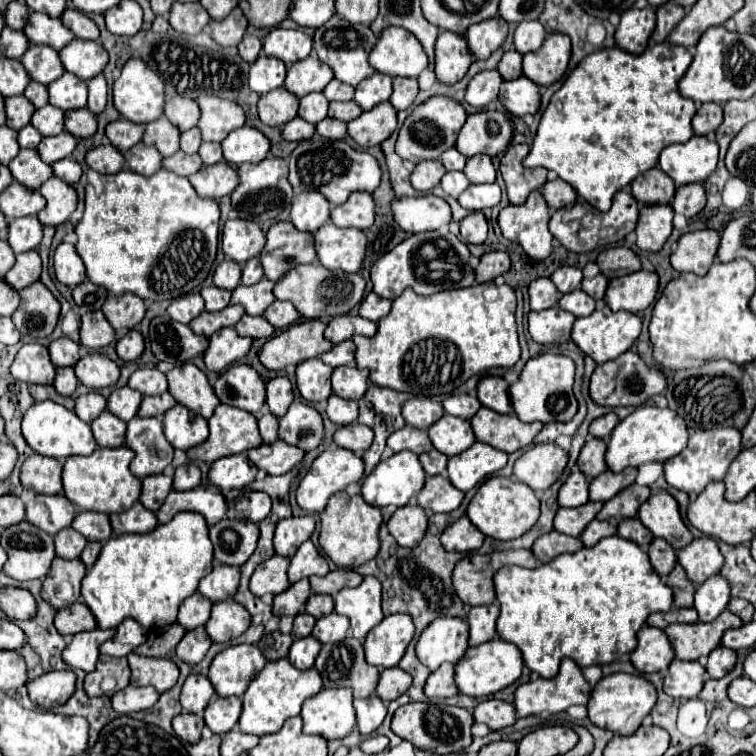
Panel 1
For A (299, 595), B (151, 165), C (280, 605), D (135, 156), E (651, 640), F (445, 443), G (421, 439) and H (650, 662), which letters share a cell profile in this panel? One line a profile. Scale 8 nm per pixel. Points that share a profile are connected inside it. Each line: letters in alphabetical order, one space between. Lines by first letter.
A C
B D
E H
F
G

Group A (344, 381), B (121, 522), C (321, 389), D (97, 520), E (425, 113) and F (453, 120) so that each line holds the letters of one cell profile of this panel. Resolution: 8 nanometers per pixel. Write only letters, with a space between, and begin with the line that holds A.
A
B
C
D
E F

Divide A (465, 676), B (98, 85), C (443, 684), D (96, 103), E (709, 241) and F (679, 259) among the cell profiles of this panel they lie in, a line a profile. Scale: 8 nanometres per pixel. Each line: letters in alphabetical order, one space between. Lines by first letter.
A
B D
C
E F

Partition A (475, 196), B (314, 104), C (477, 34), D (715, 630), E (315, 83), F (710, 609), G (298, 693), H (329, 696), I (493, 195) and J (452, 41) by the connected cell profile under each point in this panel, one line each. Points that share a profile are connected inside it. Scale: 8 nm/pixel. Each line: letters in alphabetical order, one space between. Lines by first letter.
A I
B
C
D
E
F
G
H
J

